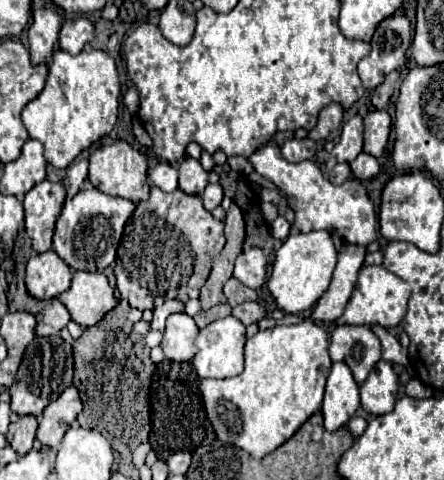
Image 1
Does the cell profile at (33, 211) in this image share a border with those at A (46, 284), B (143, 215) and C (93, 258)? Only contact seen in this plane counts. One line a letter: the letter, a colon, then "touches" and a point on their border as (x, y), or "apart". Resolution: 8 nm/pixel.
A: touches (42, 252)
B: apart
C: touches (60, 211)

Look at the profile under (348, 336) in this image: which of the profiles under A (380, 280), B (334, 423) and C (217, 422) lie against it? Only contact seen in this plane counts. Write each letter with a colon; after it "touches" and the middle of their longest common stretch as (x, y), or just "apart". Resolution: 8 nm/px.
A: touches (352, 324)
B: touches (350, 368)
C: touches (328, 347)

